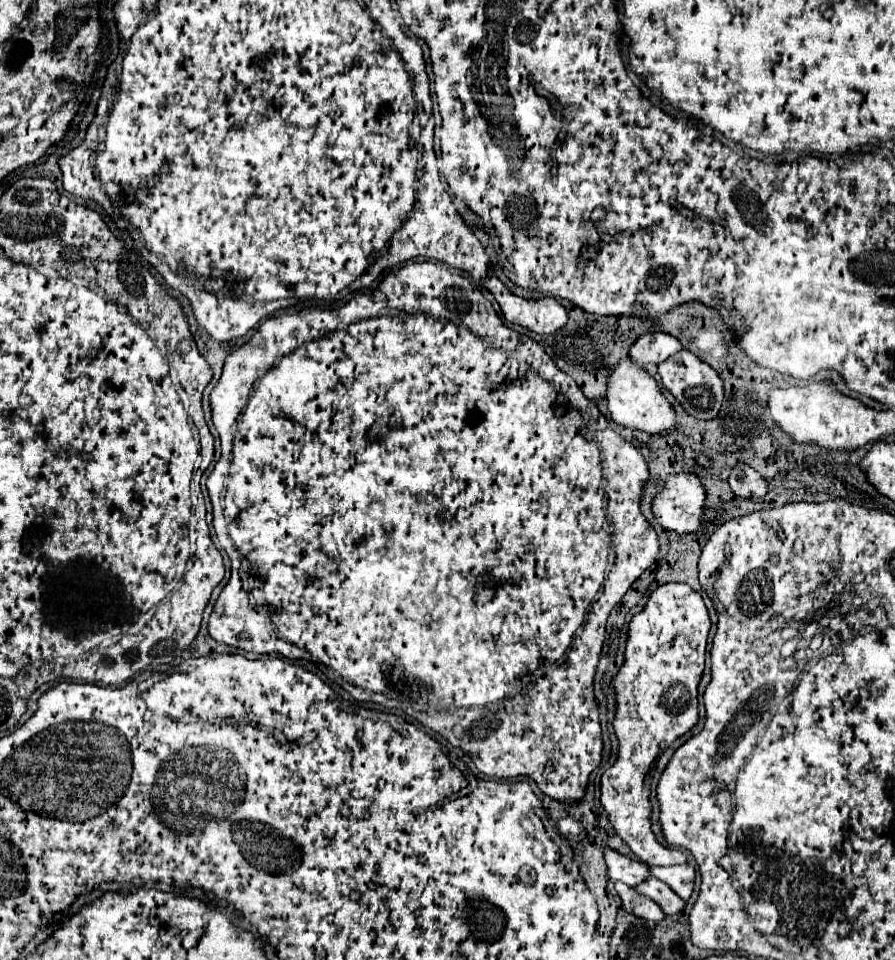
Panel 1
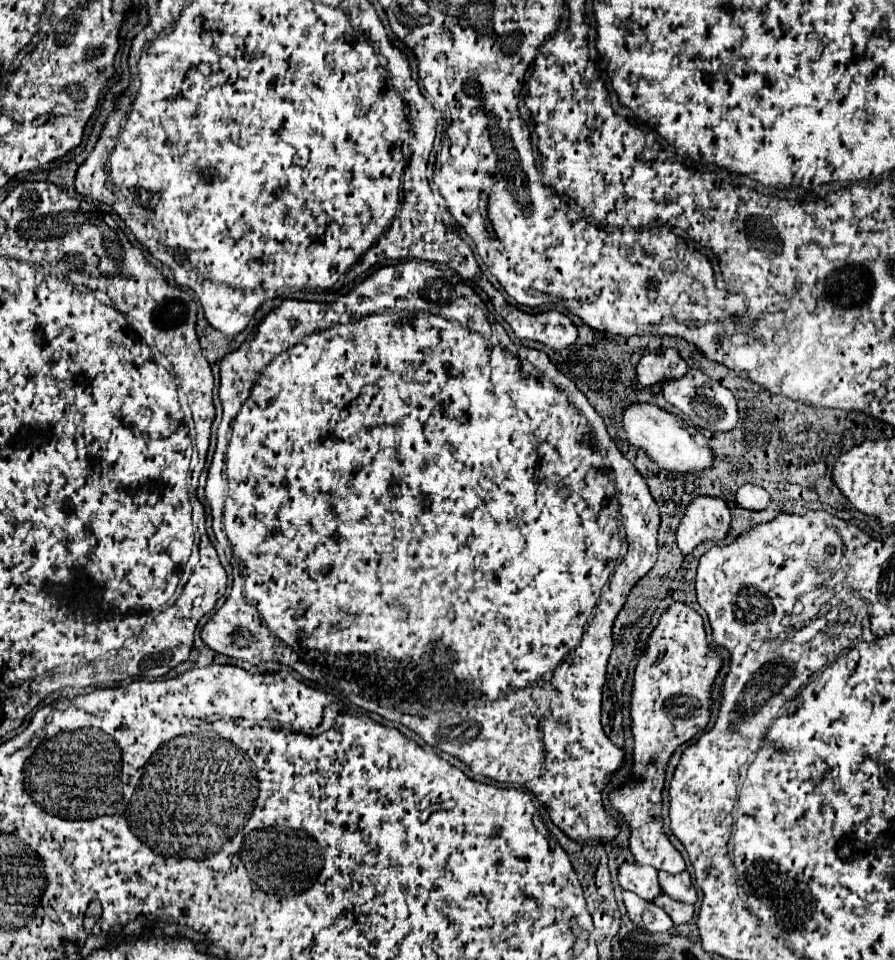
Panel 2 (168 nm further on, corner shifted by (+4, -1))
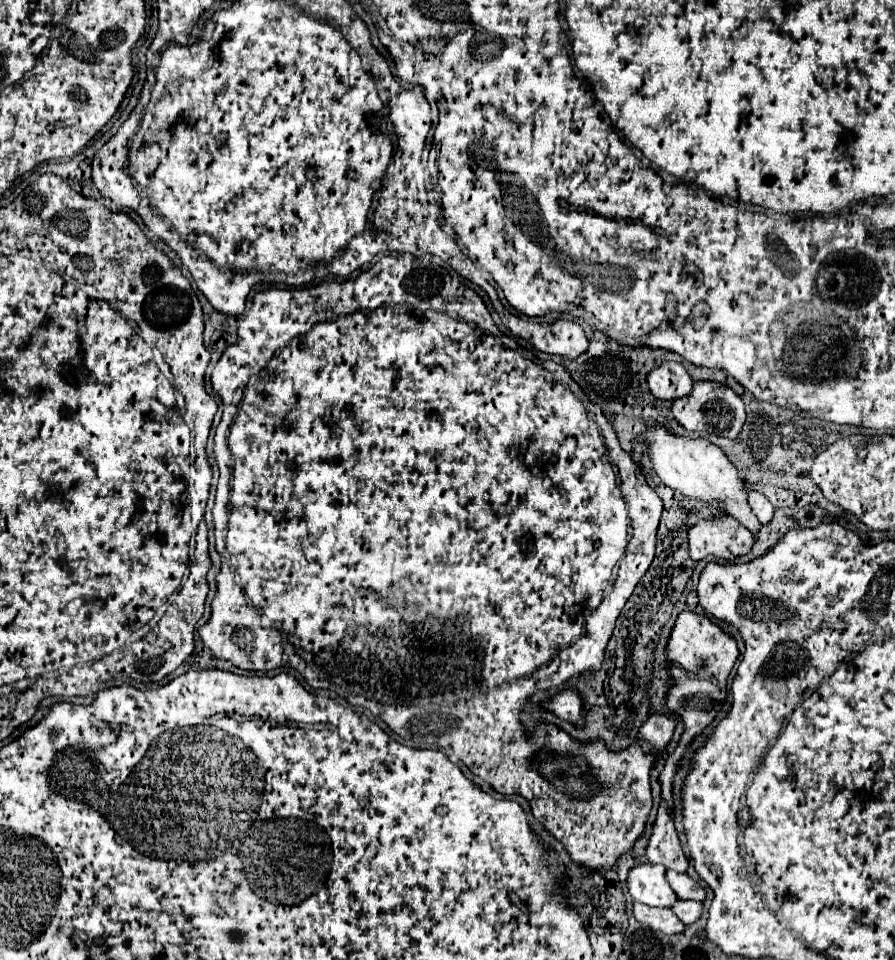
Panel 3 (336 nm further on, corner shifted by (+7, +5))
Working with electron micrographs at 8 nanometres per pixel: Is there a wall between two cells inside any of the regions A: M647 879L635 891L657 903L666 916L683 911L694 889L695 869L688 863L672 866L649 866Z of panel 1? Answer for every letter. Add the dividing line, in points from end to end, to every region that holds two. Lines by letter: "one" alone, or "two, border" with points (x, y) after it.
A: two, border (651, 876), (653, 875), (665, 882), (685, 901)

